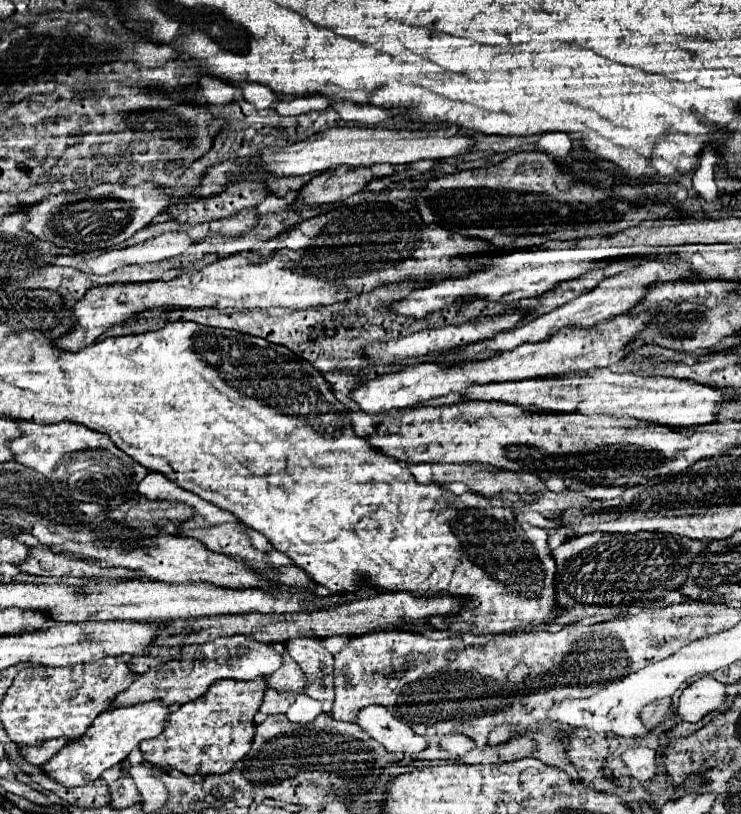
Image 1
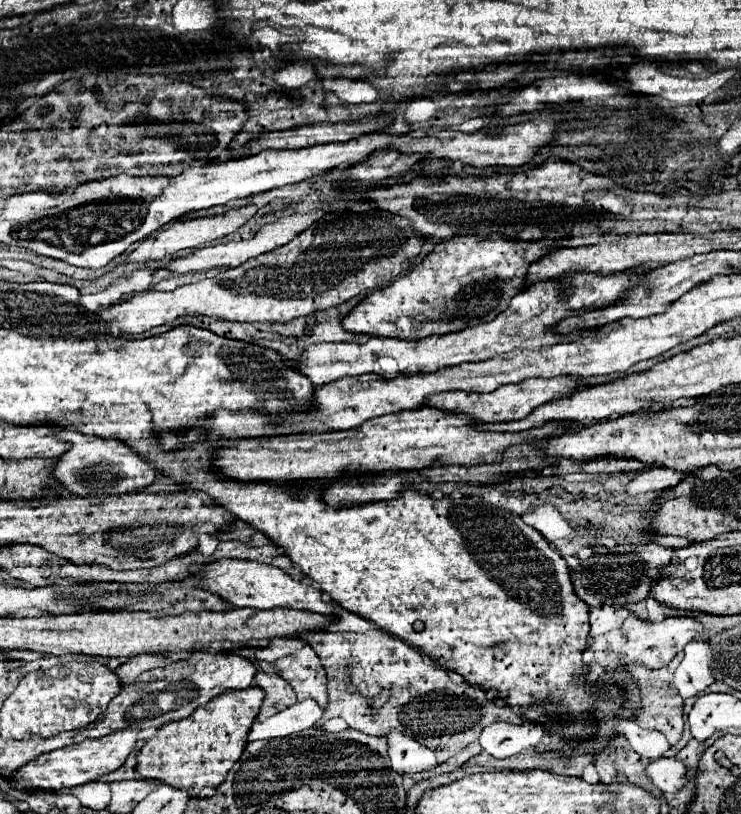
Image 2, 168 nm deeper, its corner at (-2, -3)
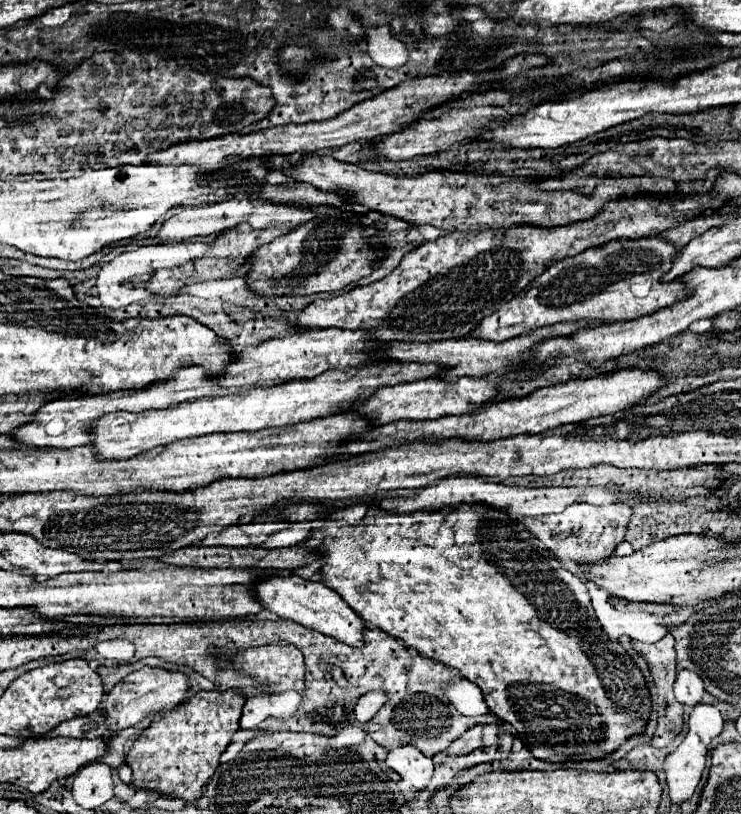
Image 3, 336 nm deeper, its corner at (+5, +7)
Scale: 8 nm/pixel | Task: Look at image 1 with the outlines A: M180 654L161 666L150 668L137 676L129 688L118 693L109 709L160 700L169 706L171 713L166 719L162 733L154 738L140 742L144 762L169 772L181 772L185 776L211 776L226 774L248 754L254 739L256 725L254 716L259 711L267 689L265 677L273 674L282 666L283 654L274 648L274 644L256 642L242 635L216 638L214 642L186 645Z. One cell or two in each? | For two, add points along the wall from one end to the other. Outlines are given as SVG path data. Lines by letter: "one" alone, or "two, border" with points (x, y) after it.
A: two, border (264, 677), (259, 676), (248, 680), (222, 678), (214, 681), (199, 697), (172, 710)

